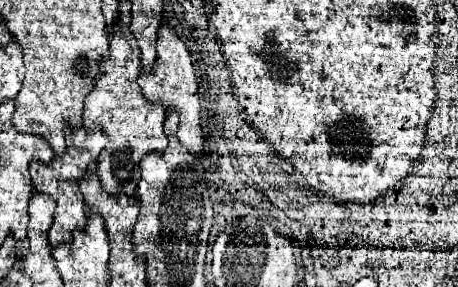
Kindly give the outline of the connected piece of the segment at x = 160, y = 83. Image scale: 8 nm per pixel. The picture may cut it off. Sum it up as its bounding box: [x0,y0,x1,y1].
[138,23,202,155]

